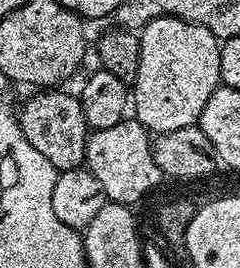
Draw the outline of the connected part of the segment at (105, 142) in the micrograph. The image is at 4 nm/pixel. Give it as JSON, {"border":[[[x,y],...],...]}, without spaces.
{"border":[[[136,118],[116,122],[116,126],[93,129],[86,138],[85,167],[100,182],[107,201],[134,206],[134,196],[153,193],[150,184],[158,180],[158,168],[152,158],[152,133]]]}

